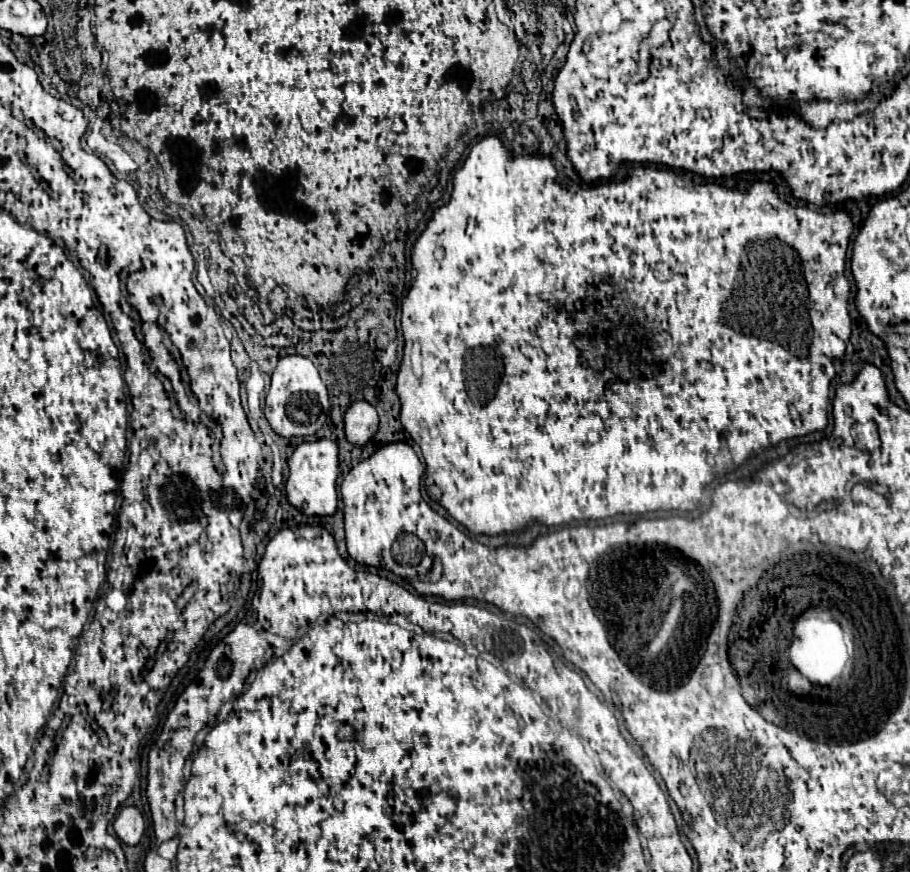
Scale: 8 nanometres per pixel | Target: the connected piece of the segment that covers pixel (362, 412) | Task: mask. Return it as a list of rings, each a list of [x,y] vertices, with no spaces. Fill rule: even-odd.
[[[354,401],[346,415],[346,439],[354,445],[366,445],[378,431],[378,413],[368,401]]]

